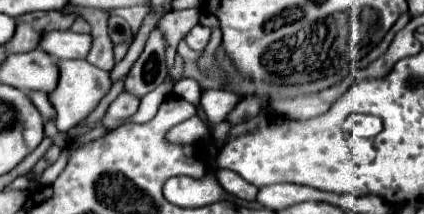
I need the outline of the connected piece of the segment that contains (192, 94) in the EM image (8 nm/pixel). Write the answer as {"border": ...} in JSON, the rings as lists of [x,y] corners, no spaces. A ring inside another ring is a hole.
{"border":[[[183,78],[176,83],[173,88],[173,93],[182,99],[187,100],[192,103],[197,108],[197,114],[205,124],[209,127],[209,123],[207,120],[207,116],[199,105],[200,97],[201,97],[201,87],[199,83],[193,78]]]}

